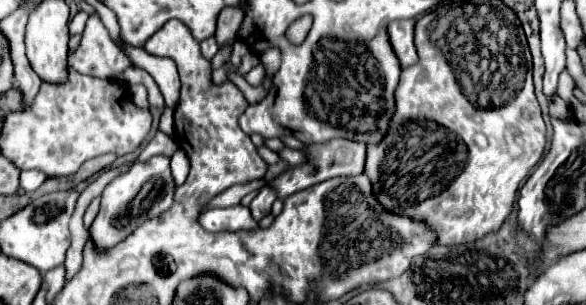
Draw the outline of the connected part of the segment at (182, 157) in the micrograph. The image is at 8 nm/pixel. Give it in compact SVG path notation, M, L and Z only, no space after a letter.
M174 152L174 156L171 157L170 168L173 180L176 186L182 185L189 173L189 160L184 152Z

